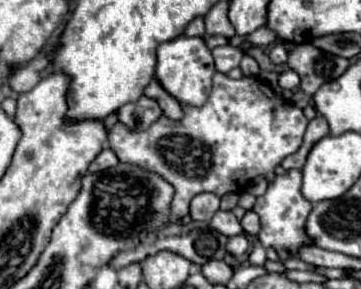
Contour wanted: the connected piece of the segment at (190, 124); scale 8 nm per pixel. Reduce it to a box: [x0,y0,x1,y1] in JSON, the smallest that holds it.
[109,72,309,218]

